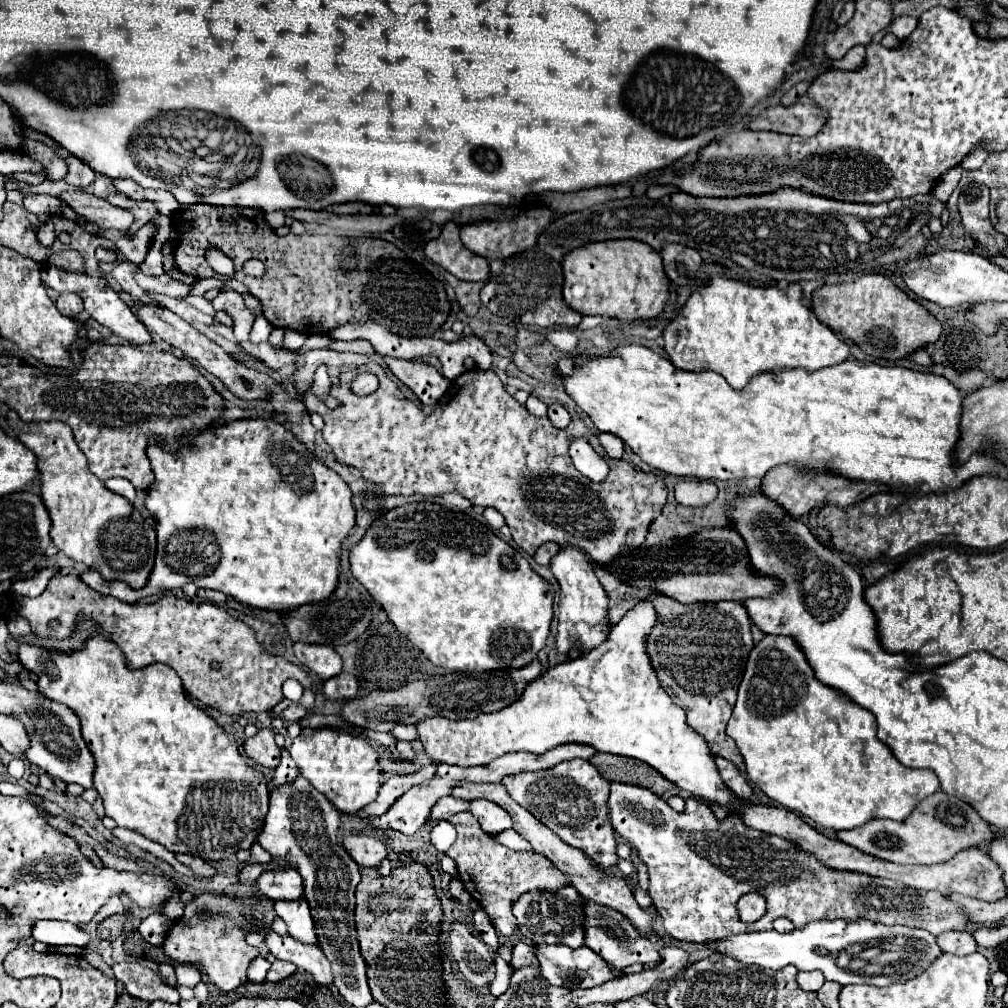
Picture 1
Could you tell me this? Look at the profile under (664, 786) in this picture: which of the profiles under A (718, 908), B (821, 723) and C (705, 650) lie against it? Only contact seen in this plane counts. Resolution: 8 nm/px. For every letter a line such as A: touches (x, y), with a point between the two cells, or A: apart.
A: touches (638, 785)
B: apart
C: apart

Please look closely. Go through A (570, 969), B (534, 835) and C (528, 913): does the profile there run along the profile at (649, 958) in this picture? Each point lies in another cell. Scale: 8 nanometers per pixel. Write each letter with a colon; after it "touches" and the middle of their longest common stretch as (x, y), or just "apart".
A: touches (599, 955)
B: touches (615, 911)
C: touches (585, 921)

